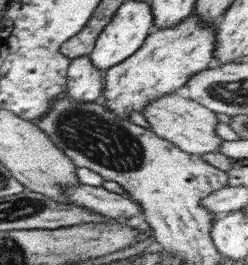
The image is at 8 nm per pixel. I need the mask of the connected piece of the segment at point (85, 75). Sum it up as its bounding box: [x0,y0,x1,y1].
[66,56,103,103]

